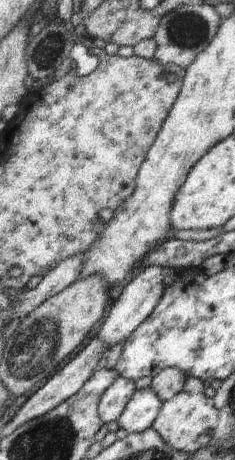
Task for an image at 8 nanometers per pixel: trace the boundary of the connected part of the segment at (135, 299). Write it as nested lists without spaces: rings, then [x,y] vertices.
[[[157,265],[145,267],[143,271],[135,275],[135,277],[123,287],[116,300],[108,304],[108,308],[105,310],[103,316],[103,322],[96,335],[97,339],[99,339],[105,347],[113,347],[113,345],[125,341],[125,339],[139,327],[139,324],[149,317],[149,314],[153,311],[161,297],[165,286],[163,284],[163,277],[168,270],[169,267],[157,267]]]

